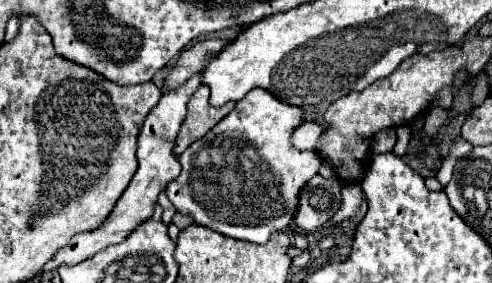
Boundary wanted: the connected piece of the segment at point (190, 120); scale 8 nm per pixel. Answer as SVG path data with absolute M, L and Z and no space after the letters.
M201 85L193 93L193 97L189 101L189 113L187 113L185 125L181 125L181 133L177 135L177 143L175 143L175 153L177 155L181 155L197 139L207 135L207 131L211 131L237 105L235 101L229 101L223 107L217 109L209 103L209 97L211 97L209 85Z

